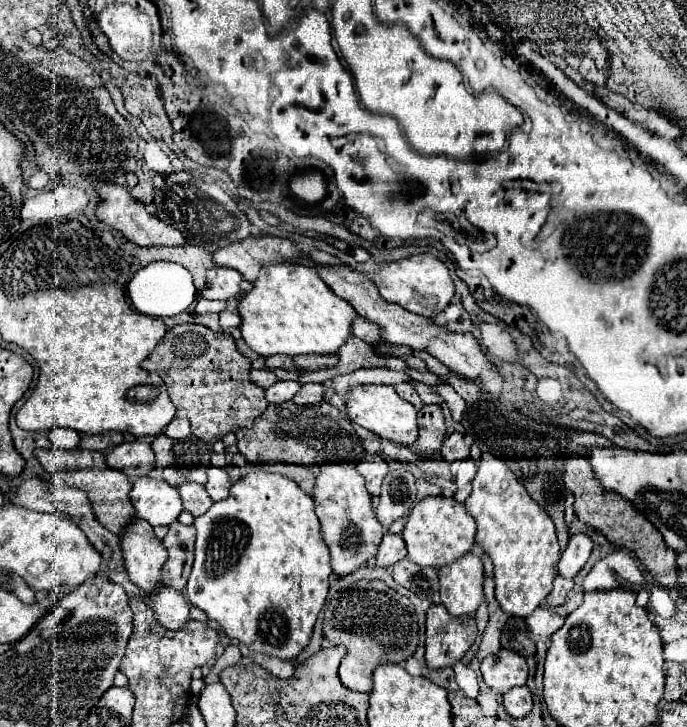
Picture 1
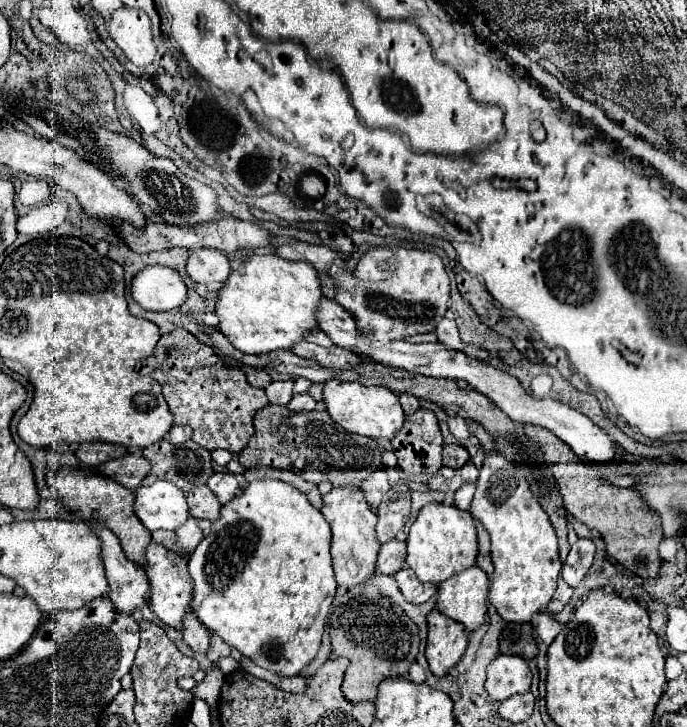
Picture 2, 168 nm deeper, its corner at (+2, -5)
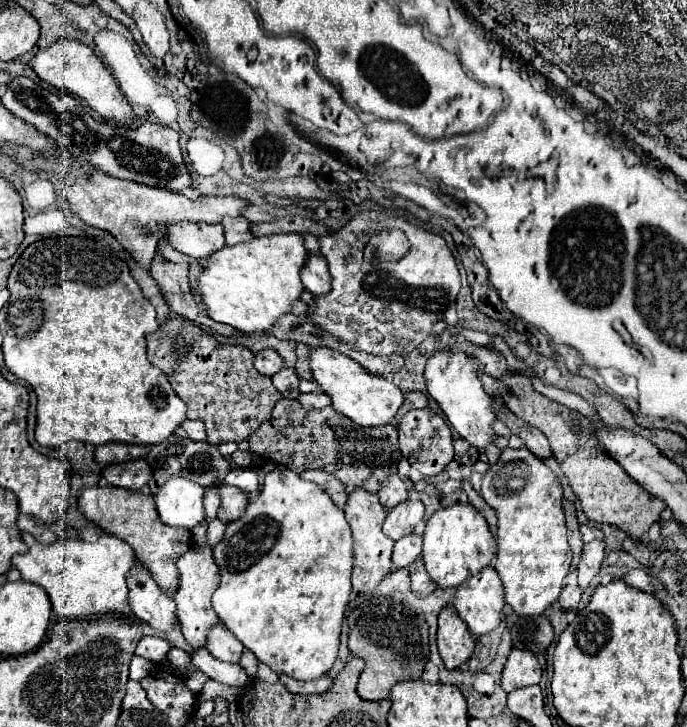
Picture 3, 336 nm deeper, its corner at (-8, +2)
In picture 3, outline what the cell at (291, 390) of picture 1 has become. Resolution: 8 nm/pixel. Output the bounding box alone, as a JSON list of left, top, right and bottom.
[271,368,301,398]

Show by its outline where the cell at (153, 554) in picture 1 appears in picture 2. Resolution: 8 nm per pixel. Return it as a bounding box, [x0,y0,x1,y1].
[143,541,193,629]

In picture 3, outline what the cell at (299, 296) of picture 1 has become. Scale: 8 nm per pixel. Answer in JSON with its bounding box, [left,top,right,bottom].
[197,234,307,334]

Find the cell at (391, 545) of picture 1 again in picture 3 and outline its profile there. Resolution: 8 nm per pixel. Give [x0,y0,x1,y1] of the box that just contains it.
[393,534,423,568]

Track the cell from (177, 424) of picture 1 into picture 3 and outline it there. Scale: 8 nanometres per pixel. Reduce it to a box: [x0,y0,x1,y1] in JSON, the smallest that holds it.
[181,420,205,442]

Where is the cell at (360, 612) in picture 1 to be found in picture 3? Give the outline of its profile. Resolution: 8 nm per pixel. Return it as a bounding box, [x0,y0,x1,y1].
[347,594,429,700]

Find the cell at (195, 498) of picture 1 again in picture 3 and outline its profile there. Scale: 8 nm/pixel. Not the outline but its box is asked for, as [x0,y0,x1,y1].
[217,486,249,522]

